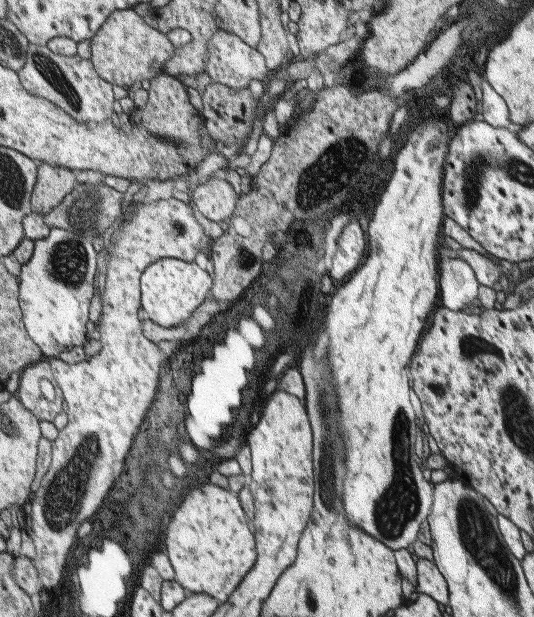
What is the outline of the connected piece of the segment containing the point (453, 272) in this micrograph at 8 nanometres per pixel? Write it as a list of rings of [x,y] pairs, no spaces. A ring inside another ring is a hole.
[[[448,254],[440,262],[441,306],[452,311],[462,311],[470,305],[476,305],[478,293],[477,279],[467,263]]]

